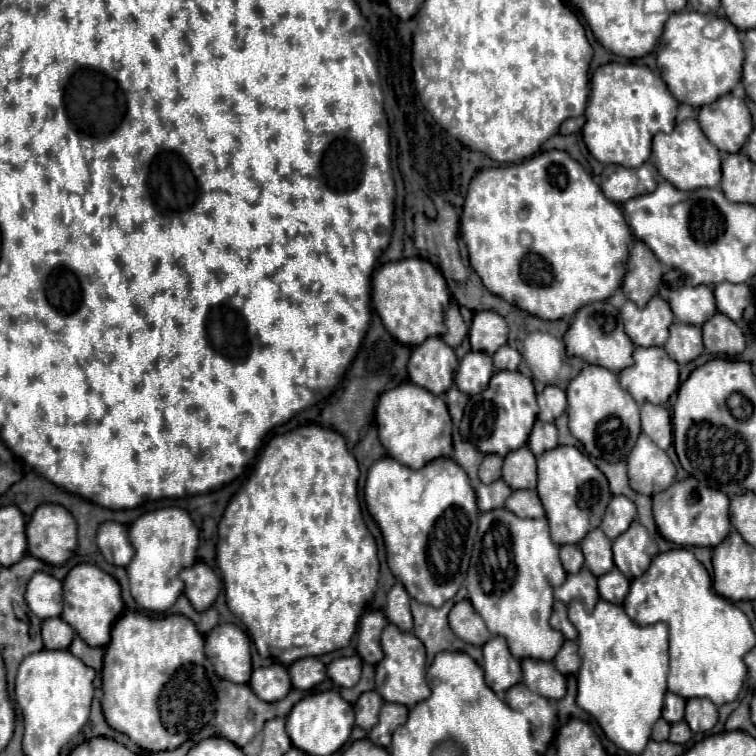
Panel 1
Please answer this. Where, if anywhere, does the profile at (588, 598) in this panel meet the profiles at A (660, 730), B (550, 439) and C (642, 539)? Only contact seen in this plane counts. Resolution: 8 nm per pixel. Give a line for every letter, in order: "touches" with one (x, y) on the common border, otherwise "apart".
A: apart
B: apart
C: apart

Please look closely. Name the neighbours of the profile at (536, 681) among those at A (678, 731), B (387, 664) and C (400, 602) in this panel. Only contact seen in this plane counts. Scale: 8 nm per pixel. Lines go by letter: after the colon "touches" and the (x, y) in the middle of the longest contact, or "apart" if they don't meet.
A: apart
B: apart
C: apart

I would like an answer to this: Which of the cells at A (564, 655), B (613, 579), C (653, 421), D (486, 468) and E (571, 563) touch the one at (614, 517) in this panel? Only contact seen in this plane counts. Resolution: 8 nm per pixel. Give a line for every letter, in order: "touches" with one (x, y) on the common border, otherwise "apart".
A: apart
B: apart
C: apart
D: apart
E: apart

